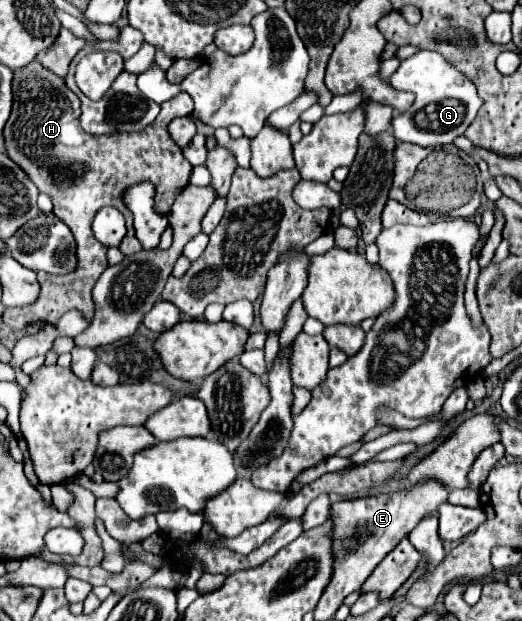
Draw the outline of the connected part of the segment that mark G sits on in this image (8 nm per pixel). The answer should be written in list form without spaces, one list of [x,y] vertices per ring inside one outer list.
[[[419,50],[411,58],[403,60],[397,72],[389,78],[389,84],[395,90],[415,94],[413,106],[405,114],[393,118],[393,136],[401,142],[411,142],[423,148],[433,144],[451,144],[469,128],[477,116],[477,110],[483,106],[483,98],[479,98],[473,80],[459,72],[439,52],[431,50]]]

